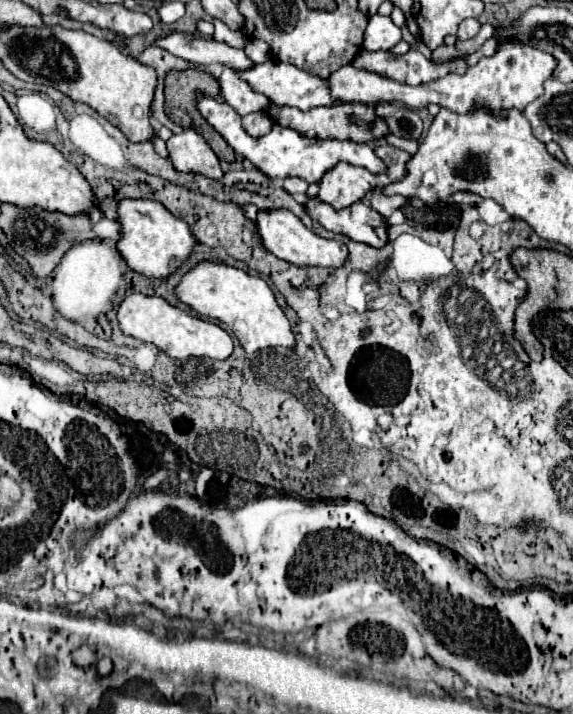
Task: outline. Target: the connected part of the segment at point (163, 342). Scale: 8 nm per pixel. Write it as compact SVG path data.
M144 293L128 295L118 309L118 323L124 335L152 343L172 359L186 359L186 357L226 359L232 355L234 349L232 337L228 335L226 329L222 329L216 323L204 321L180 307L174 307L164 297L158 295L144 295Z

